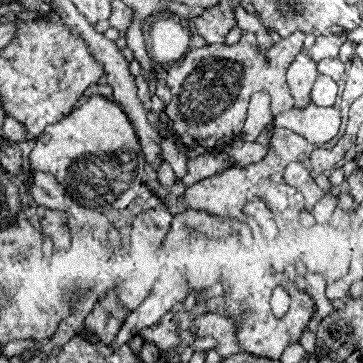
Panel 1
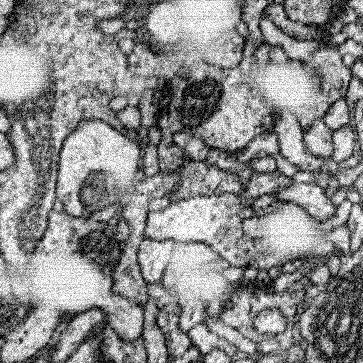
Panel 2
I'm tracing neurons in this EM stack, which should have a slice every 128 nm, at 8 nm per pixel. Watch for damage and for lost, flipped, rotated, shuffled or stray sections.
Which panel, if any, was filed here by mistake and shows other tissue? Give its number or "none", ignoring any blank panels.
none

